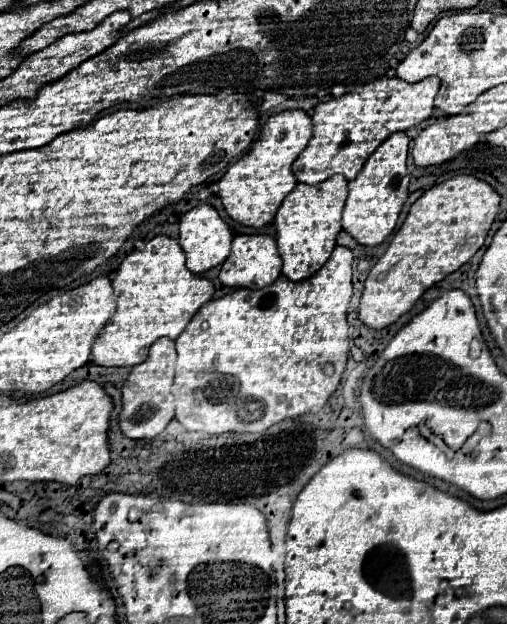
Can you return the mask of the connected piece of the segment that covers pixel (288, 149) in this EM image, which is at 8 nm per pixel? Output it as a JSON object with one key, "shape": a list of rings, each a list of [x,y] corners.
{"shape":[[[286,110],[280,114],[272,114],[258,140],[250,146],[250,150],[234,162],[226,174],[218,182],[218,196],[222,200],[228,216],[242,226],[262,228],[270,224],[280,208],[282,200],[294,190],[296,178],[292,174],[292,162],[306,148],[312,138],[312,120],[304,110]]]}

